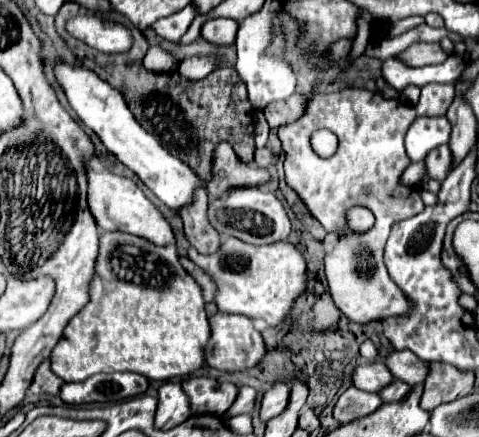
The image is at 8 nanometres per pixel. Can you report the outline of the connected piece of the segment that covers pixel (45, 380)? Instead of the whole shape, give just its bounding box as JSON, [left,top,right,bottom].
[30,360,64,394]

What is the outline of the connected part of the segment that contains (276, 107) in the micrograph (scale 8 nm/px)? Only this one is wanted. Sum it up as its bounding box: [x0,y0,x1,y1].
[264,94,310,128]

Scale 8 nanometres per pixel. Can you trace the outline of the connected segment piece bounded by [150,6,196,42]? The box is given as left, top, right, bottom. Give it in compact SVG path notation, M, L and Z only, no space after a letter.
M186 6L184 10L176 12L176 14L168 16L168 18L156 20L150 28L156 32L156 36L160 36L164 40L170 40L170 42L176 42L186 32L186 28L194 20L194 16L196 16L194 6Z

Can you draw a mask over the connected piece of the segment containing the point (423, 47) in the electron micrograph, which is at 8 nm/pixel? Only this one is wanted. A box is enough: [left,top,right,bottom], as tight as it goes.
[400,42,448,66]

